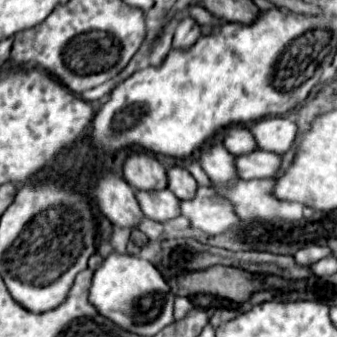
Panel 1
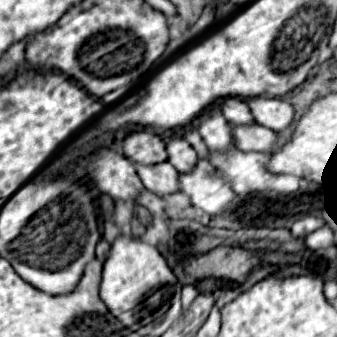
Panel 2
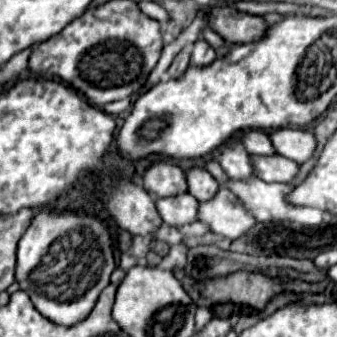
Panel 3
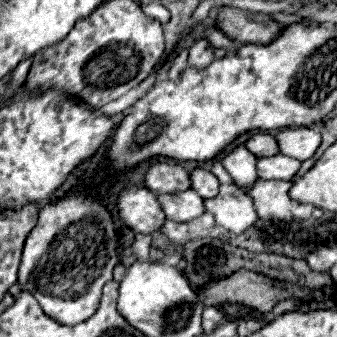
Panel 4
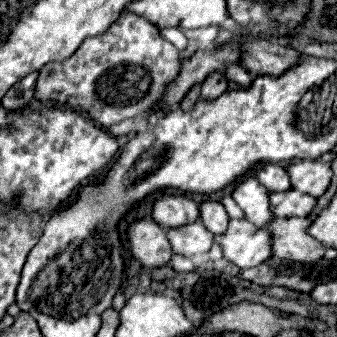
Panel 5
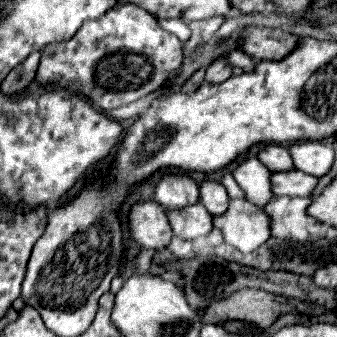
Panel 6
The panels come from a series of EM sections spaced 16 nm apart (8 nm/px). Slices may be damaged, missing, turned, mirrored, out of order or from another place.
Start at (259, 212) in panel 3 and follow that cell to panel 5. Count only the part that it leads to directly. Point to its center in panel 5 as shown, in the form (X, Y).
(290, 241)

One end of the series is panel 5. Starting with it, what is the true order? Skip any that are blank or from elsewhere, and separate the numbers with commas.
5, 6, 4, 1, 2, 3

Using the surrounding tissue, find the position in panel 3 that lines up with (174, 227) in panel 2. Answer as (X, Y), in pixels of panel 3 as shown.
(192, 254)

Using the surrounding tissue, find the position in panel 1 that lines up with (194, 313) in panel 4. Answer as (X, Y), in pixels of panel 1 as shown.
(167, 303)

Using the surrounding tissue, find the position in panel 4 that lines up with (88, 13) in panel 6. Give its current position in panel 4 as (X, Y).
(79, 13)

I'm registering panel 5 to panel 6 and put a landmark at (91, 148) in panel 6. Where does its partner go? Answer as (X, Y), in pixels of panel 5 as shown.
(89, 162)

